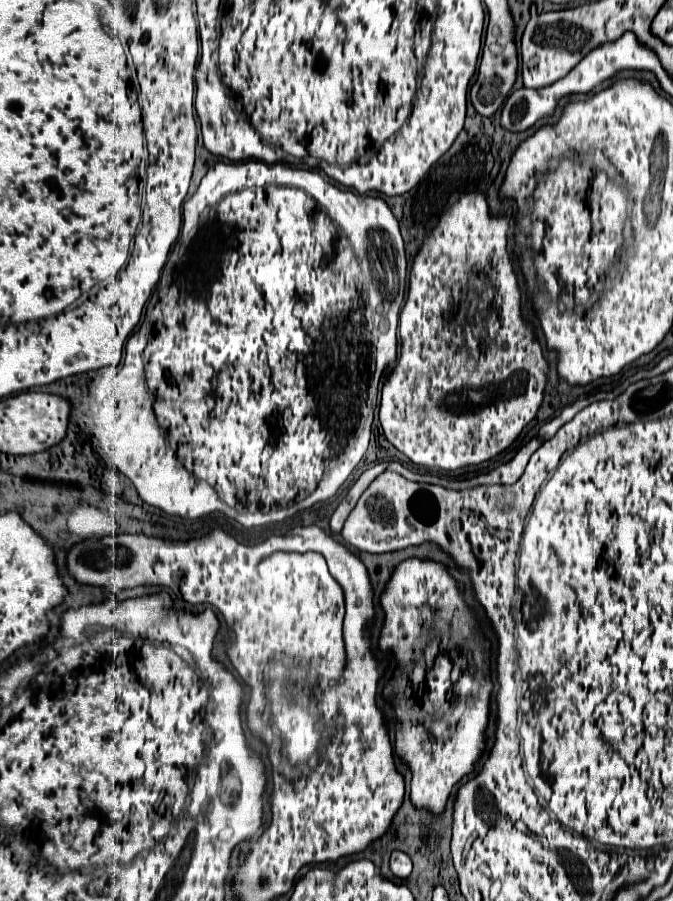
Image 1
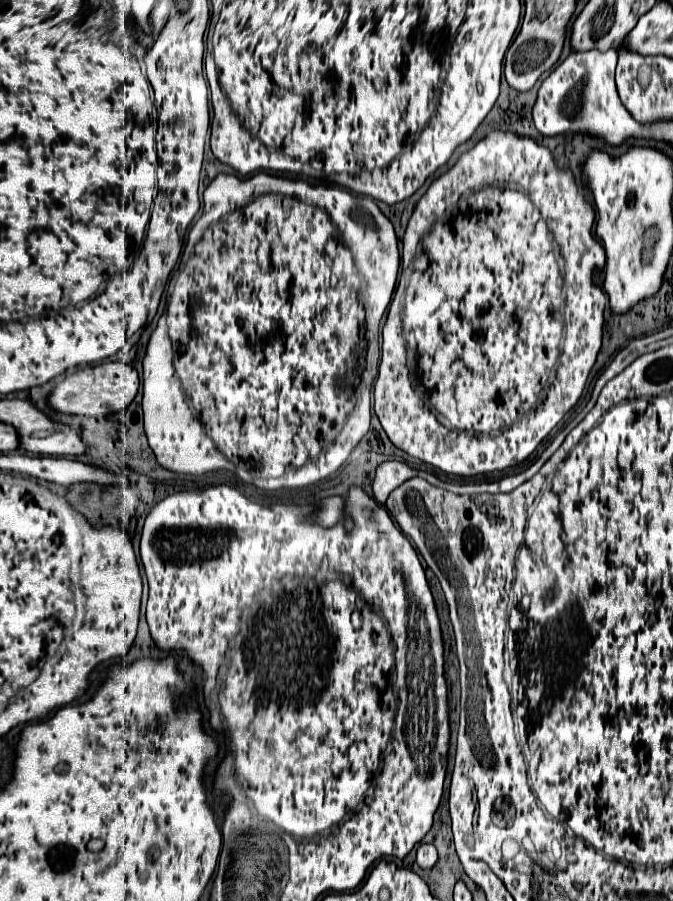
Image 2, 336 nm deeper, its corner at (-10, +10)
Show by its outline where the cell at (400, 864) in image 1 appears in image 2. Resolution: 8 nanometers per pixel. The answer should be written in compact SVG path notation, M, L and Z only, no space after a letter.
M422 844L422 846L418 848L418 858L416 858L416 862L418 862L420 868L434 868L436 860L438 860L438 854L436 854L436 848L434 848L432 844Z

